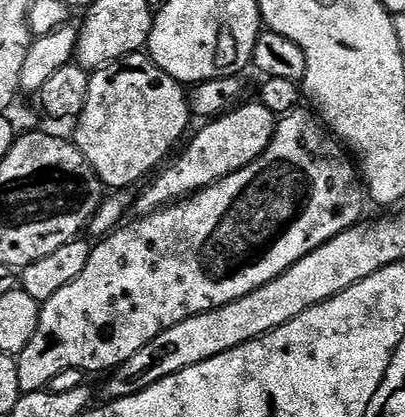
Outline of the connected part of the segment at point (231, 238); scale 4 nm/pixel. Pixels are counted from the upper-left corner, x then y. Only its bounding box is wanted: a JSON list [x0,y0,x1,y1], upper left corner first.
[16,109,367,393]

